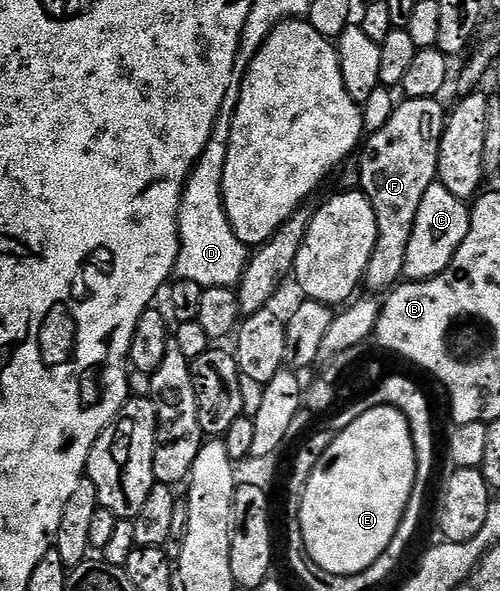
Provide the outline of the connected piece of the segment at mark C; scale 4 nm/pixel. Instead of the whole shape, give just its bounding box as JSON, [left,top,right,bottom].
[404,184,470,281]

